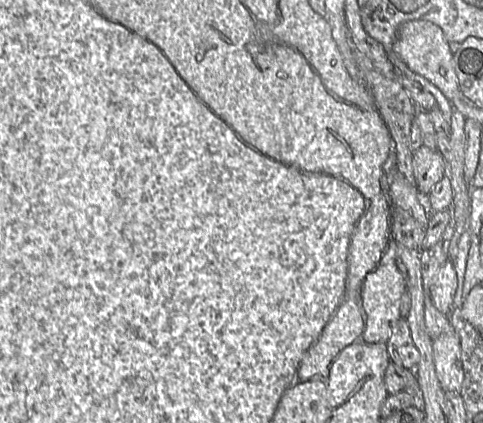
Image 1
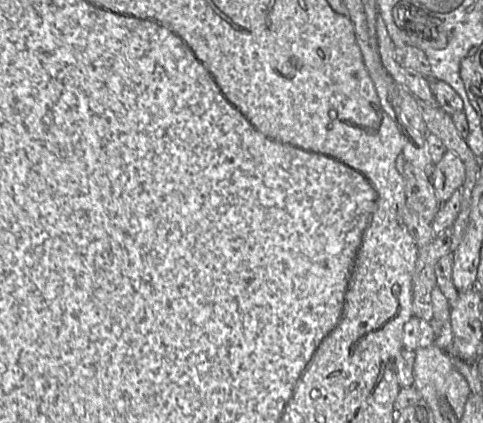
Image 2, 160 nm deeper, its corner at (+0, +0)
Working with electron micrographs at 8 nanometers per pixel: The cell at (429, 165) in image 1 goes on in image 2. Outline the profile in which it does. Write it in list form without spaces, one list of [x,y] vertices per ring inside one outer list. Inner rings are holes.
[[[447,151],[442,159],[433,165],[431,179],[437,199],[444,203],[452,194],[460,190],[465,181],[465,165],[452,151]]]

